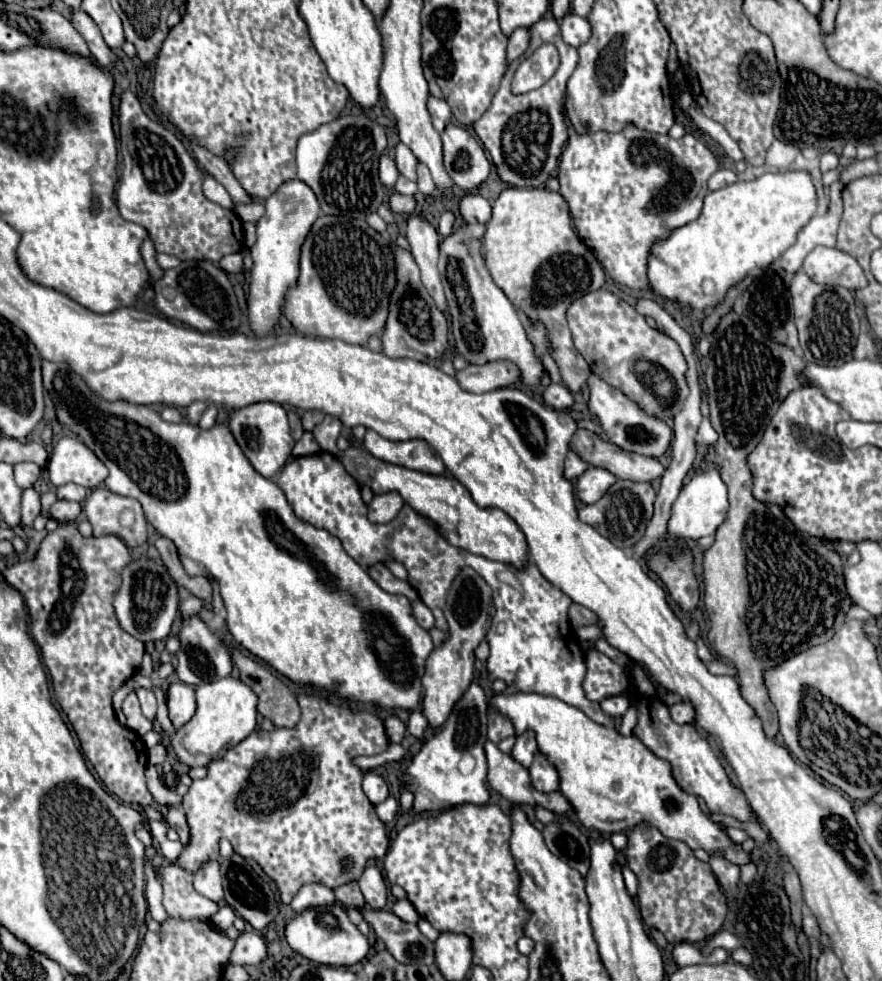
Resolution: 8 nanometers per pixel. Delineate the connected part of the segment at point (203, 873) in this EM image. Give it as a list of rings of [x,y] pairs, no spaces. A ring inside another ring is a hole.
[[[211,861],[203,865],[203,869],[199,869],[199,873],[195,875],[195,891],[215,903],[223,901],[223,887],[217,861]]]

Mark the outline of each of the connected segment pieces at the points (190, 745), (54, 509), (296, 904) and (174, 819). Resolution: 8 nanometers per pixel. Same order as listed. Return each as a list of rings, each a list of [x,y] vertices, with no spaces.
[[[225,677],[211,685],[199,685],[195,689],[195,695],[197,695],[197,713],[191,717],[189,723],[177,729],[177,733],[171,737],[171,745],[181,763],[189,767],[207,767],[211,759],[219,757],[227,747],[237,745],[257,729],[257,695],[249,685],[245,685],[241,679],[235,679],[235,677]]]
[[[55,501],[49,509],[49,515],[59,523],[73,523],[81,513],[81,505],[73,501]]]
[[[305,885],[303,889],[299,889],[295,899],[291,901],[291,909],[293,913],[303,913],[307,909],[333,905],[333,903],[335,903],[335,895],[331,889],[323,885]]]
[[[169,807],[167,813],[165,813],[165,821],[167,821],[167,825],[169,825],[171,829],[175,829],[175,831],[179,833],[181,843],[185,845],[185,843],[189,841],[189,829],[187,829],[187,837],[183,837],[183,831],[185,831],[185,825],[187,825],[187,821],[185,821],[185,817],[183,817],[183,811],[177,809],[177,807]]]

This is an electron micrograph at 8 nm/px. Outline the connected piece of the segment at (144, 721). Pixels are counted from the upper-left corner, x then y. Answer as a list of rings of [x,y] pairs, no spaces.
[[[131,691],[125,701],[123,701],[123,713],[127,717],[127,727],[133,729],[137,735],[145,735],[147,731],[153,729],[153,723],[143,715],[141,707],[139,707],[139,699],[135,695],[135,691]]]

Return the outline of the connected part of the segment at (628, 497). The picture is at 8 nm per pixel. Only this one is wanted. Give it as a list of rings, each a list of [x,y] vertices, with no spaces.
[[[617,479],[609,491],[593,505],[585,505],[579,509],[579,519],[583,523],[589,523],[597,533],[607,537],[615,547],[629,549],[643,537],[647,523],[653,515],[653,501],[655,501],[655,489],[651,483],[633,483]]]

